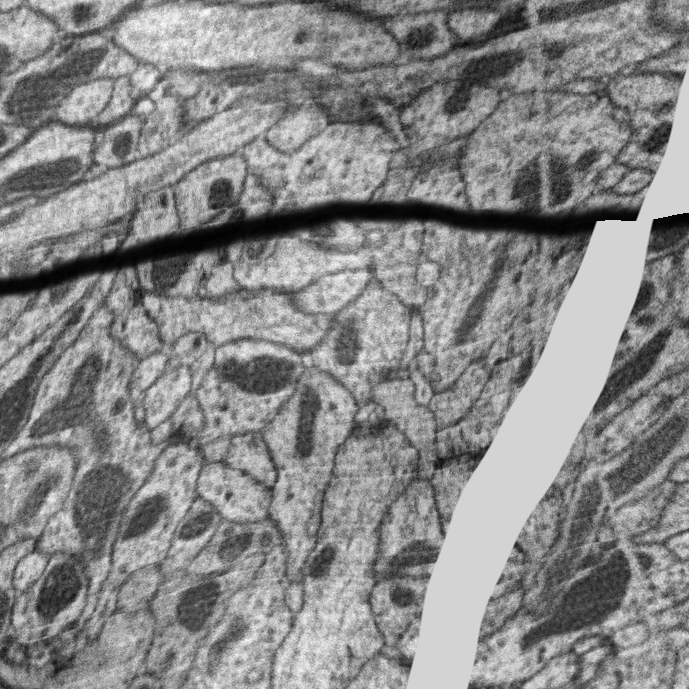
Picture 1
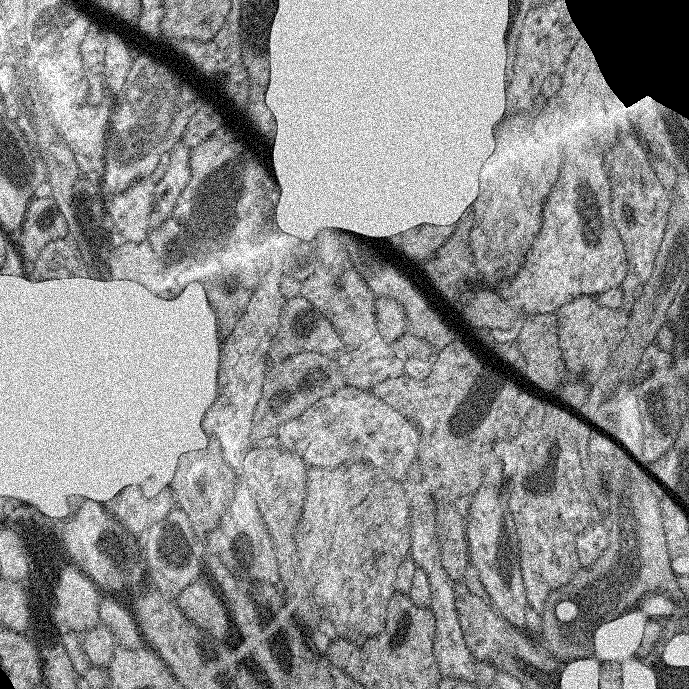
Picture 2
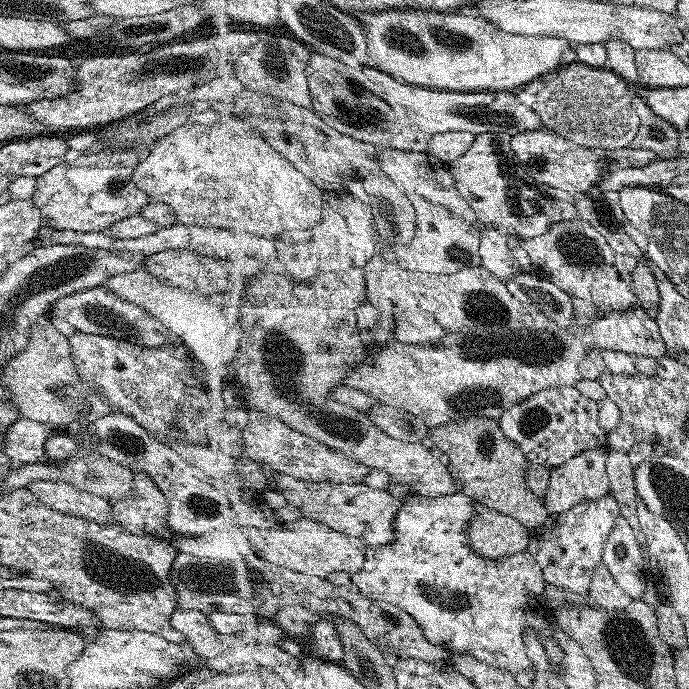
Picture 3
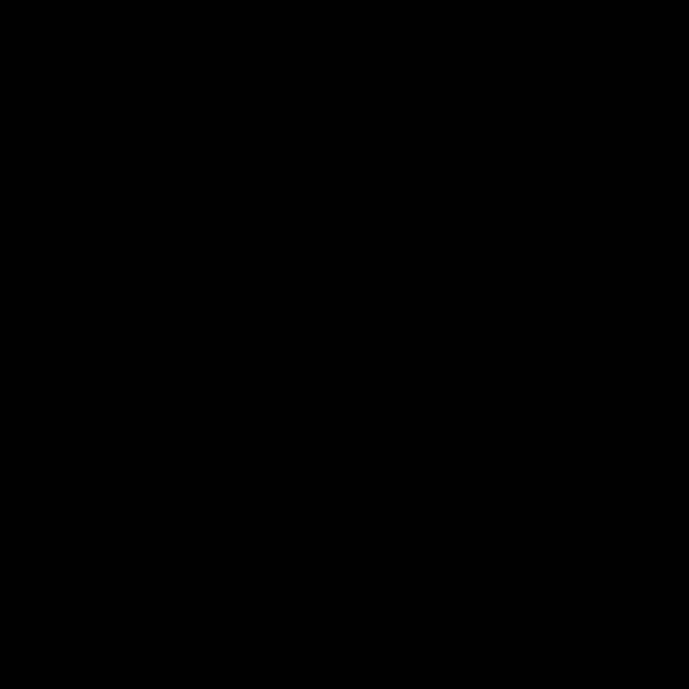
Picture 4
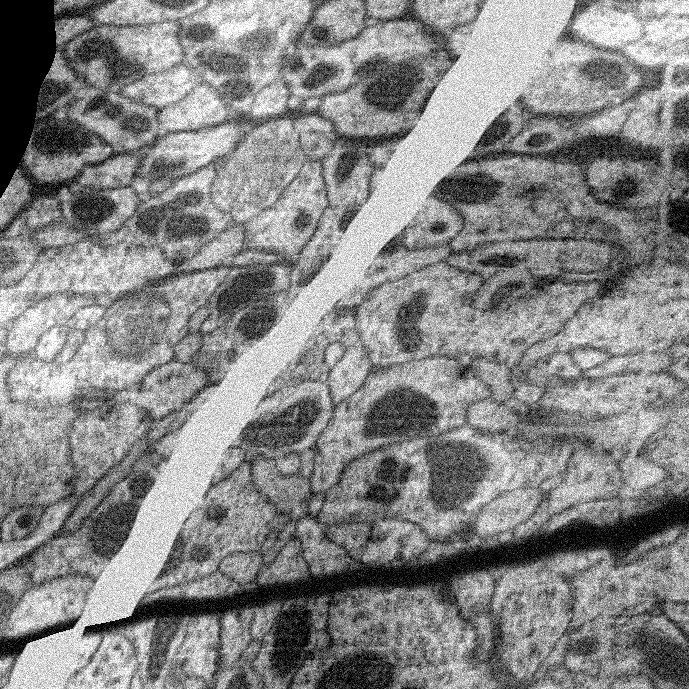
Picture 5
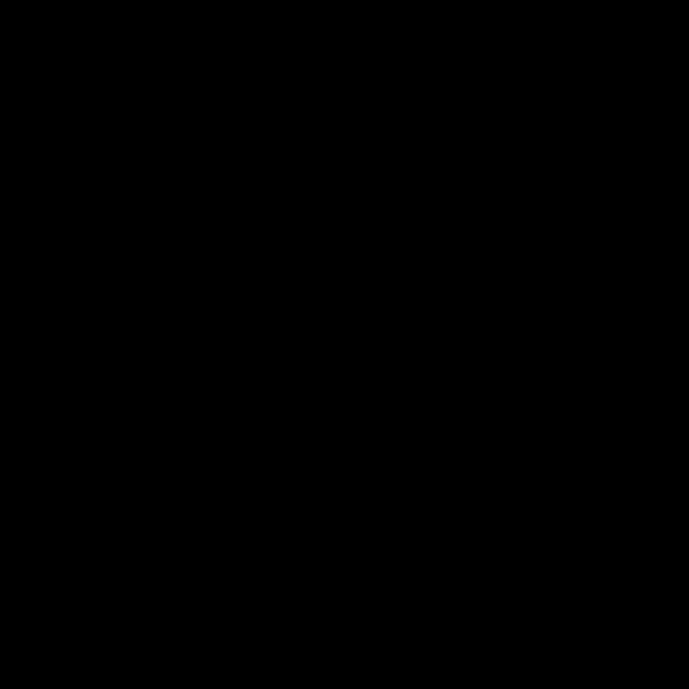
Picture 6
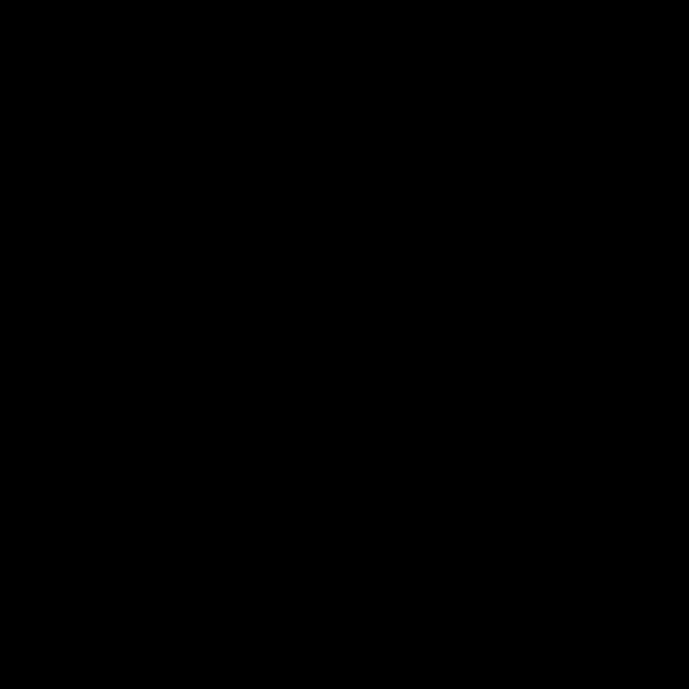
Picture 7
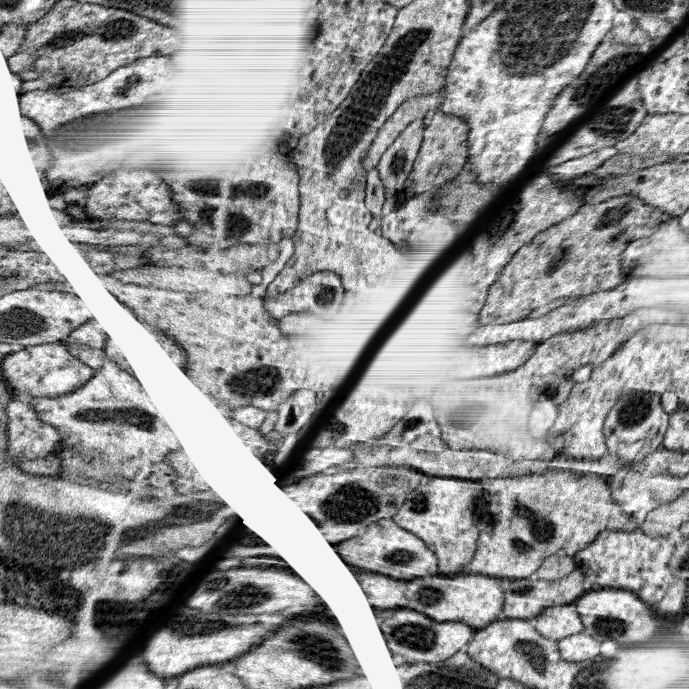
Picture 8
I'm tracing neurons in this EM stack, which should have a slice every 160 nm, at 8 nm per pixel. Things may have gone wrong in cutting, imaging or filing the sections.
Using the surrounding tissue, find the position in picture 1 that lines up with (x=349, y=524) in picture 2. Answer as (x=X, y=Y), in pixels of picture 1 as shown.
(x=530, y=168)

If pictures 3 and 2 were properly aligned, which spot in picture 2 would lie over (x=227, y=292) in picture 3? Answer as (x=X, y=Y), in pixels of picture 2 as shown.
(x=449, y=481)

